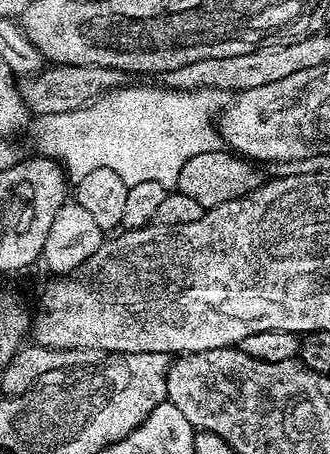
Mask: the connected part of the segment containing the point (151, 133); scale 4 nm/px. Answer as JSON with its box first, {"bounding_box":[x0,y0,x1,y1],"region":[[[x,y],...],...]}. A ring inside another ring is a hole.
{"bounding_box":[30,85,224,187],"region":[[[129,85],[112,89],[77,111],[36,116],[35,126],[34,121],[30,126],[39,148],[36,150],[42,156],[58,161],[71,179],[109,167],[109,171],[121,175],[128,187],[150,181],[174,187],[181,167],[185,167],[193,155],[220,148],[221,138],[213,122],[224,108],[224,90],[206,87],[154,89],[151,85]]]}

